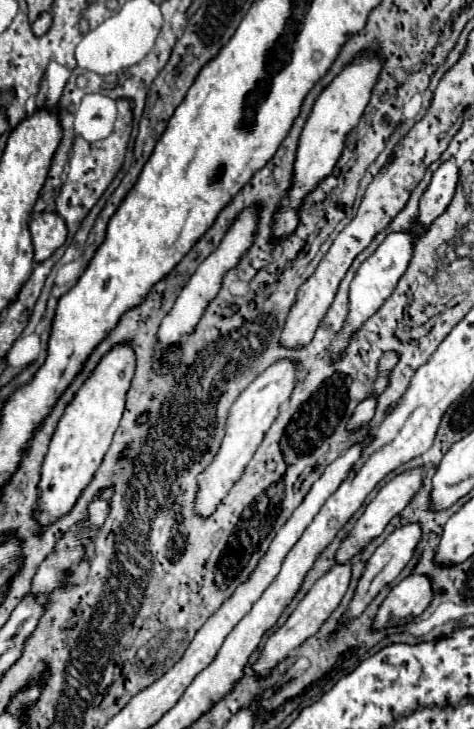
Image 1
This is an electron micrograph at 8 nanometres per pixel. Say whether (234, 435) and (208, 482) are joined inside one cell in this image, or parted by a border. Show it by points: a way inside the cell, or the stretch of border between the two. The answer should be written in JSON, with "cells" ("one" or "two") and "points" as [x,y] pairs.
{"cells":"one","points":[[225,459]]}

